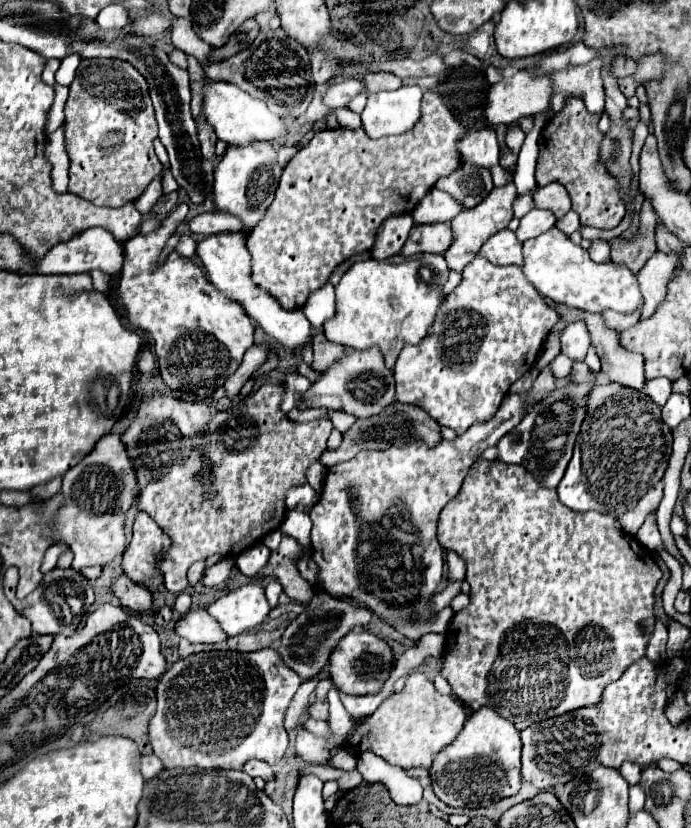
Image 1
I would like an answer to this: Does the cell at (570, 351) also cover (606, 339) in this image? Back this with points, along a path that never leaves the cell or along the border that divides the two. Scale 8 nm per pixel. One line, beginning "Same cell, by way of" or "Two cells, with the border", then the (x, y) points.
Two cells, with the border (568, 323), (583, 321), (583, 323), (586, 325), (586, 330), (590, 333), (591, 344)

